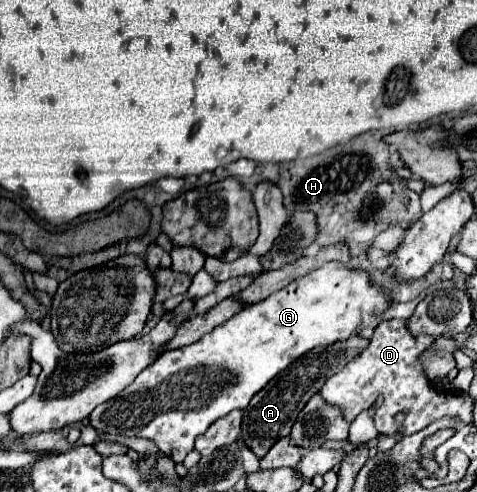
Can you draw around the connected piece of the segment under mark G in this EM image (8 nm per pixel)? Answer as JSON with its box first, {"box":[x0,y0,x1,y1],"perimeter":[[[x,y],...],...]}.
{"box":[90,262,394,462],"perimeter":[[[326,262],[322,268],[294,280],[290,286],[268,296],[260,304],[250,304],[244,312],[232,316],[226,324],[204,334],[198,342],[178,350],[160,354],[144,372],[126,386],[114,400],[100,404],[90,414],[90,426],[110,432],[140,436],[152,440],[174,462],[182,462],[190,450],[194,450],[194,438],[208,430],[208,426],[236,408],[246,408],[252,396],[262,390],[274,376],[278,376],[296,358],[304,356],[316,346],[330,346],[346,340],[362,324],[362,314],[380,318],[394,304],[392,292],[372,284],[372,276],[366,270],[354,270],[340,262]]]}

